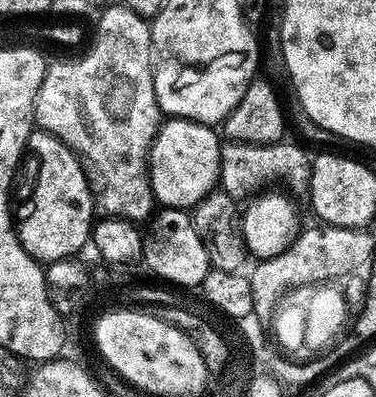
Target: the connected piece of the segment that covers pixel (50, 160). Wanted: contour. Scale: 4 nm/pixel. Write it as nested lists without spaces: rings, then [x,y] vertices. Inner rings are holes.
[[[35,129],[31,133],[28,150],[38,157],[38,179],[34,182],[30,211],[16,226],[20,244],[39,264],[73,259],[87,249],[96,221],[96,194],[91,179],[78,155],[47,130]]]

